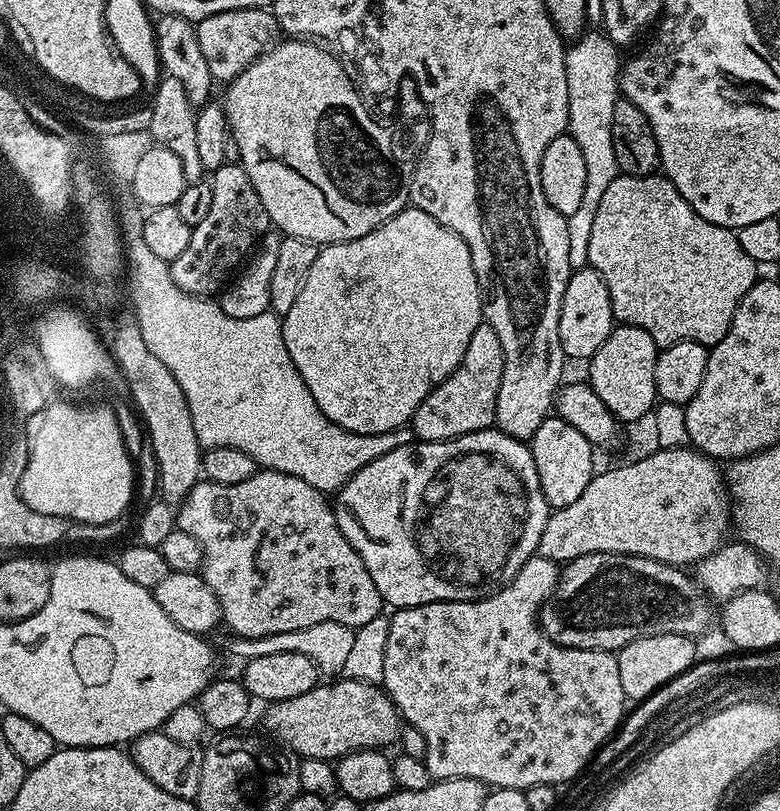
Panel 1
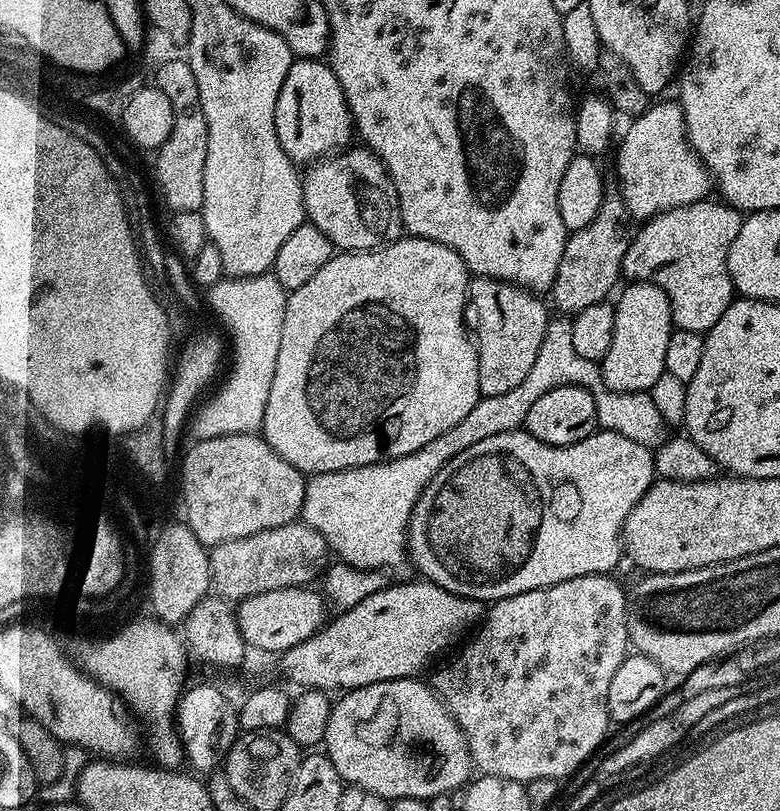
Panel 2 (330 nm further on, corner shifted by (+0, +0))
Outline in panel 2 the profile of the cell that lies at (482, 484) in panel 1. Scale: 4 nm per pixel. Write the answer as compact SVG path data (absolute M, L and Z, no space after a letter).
M526 430L499 432L490 438L482 438L482 442L474 442L474 446L462 450L462 454L454 454L454 458L445 462L442 470L438 470L438 474L434 474L434 478L430 478L426 488L420 492L408 523L408 560L420 571L417 573L423 579L442 586L442 590L450 590L450 594L485 602L510 598L526 590L554 586L566 578L578 578L582 574L612 574L617 571L615 568L620 564L620 556L622 560L622 533L626 518L630 510L634 510L636 503L648 493L648 487L656 479L656 458L653 449L642 446L622 434L597 430L591 436L582 438L582 442L574 442L570 446L554 446L534 438Z

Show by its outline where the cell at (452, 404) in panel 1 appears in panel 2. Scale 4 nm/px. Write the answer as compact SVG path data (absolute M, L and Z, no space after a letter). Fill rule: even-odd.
M502 280L502 286L506 286L502 292L502 302L506 304L508 312L512 314L516 308L520 312L522 324L516 324L516 342L510 342L510 350L484 350L476 352L478 358L478 386L481 397L501 396L508 391L514 390L526 378L530 366L534 366L534 358L538 358L538 346L542 346L542 338L548 329L550 312L544 309L544 304L539 295L533 294L526 288L520 288L516 284L507 284ZM522 326L522 328L520 328Z

